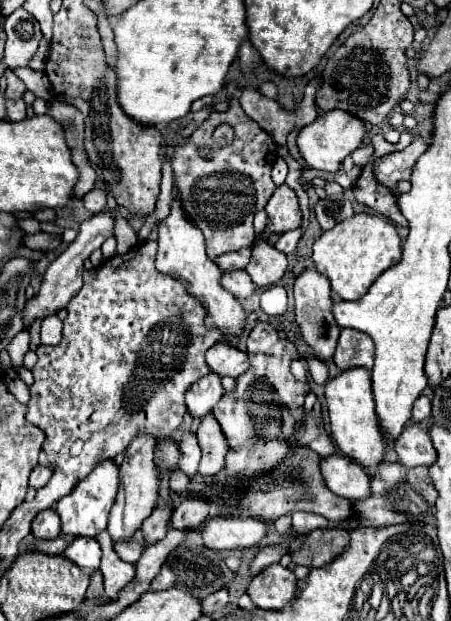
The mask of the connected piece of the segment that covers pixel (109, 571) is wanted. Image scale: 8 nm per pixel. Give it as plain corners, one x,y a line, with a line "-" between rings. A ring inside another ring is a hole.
102,531
100,535
96,535
96,541
102,547
102,563
100,563
100,571
104,575
104,591
110,599
116,599
118,591
130,583
136,575
134,565
128,565
126,561
122,561
114,549
112,549
112,541
108,531

